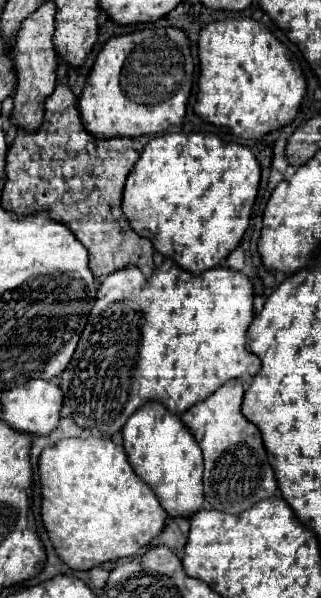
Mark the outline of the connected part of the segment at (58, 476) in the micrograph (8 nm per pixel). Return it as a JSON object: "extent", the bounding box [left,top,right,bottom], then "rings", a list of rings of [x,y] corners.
{"extent":[38,438,168,570],"rings":[[[64,438],[42,450],[38,472],[42,482],[42,522],[58,556],[74,570],[90,570],[104,562],[134,556],[142,546],[150,544],[166,524],[168,514],[162,510],[156,494],[134,474],[124,446],[114,444],[110,438]]]}

